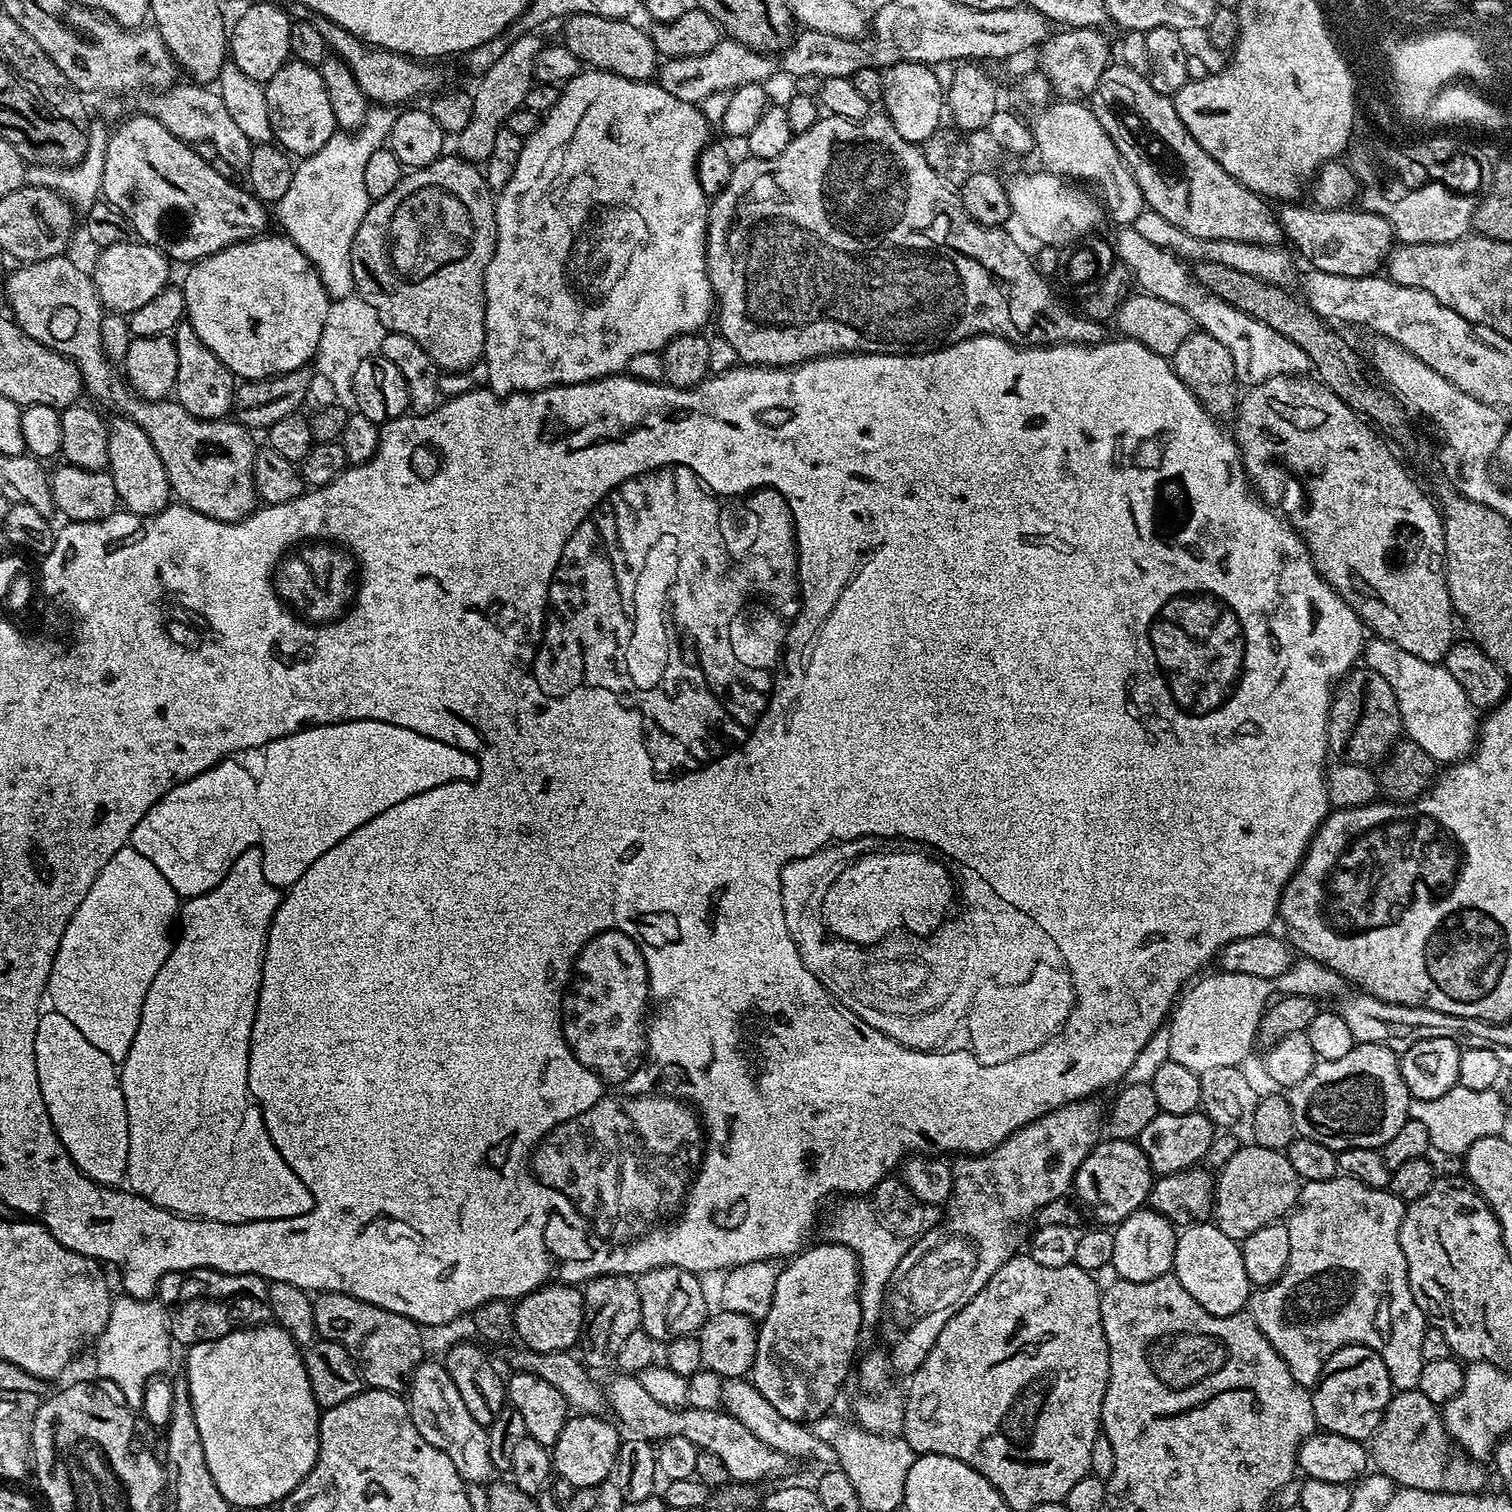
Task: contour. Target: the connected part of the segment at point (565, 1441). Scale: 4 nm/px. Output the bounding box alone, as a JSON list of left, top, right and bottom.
[550,1414,622,1489]

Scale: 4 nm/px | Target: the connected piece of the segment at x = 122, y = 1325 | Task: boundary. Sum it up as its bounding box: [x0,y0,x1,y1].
[95,1294,174,1410]

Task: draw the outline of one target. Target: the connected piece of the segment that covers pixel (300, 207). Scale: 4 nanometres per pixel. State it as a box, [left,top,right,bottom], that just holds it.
[274,106,396,301]

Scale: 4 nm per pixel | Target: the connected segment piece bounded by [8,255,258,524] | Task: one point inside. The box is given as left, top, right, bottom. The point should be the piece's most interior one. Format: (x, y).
(208, 462)

